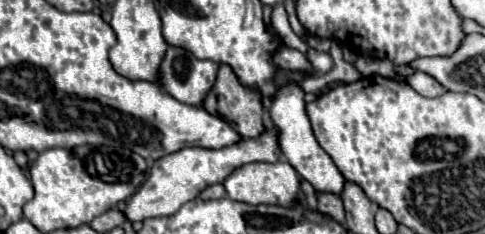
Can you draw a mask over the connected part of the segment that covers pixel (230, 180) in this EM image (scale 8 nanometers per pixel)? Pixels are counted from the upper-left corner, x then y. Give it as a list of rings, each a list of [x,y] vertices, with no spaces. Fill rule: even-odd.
[[[246,163],[238,169],[234,169],[222,183],[226,187],[226,193],[234,201],[244,201],[250,205],[292,205],[298,201],[298,191],[300,191],[300,179],[296,169],[290,163]]]

